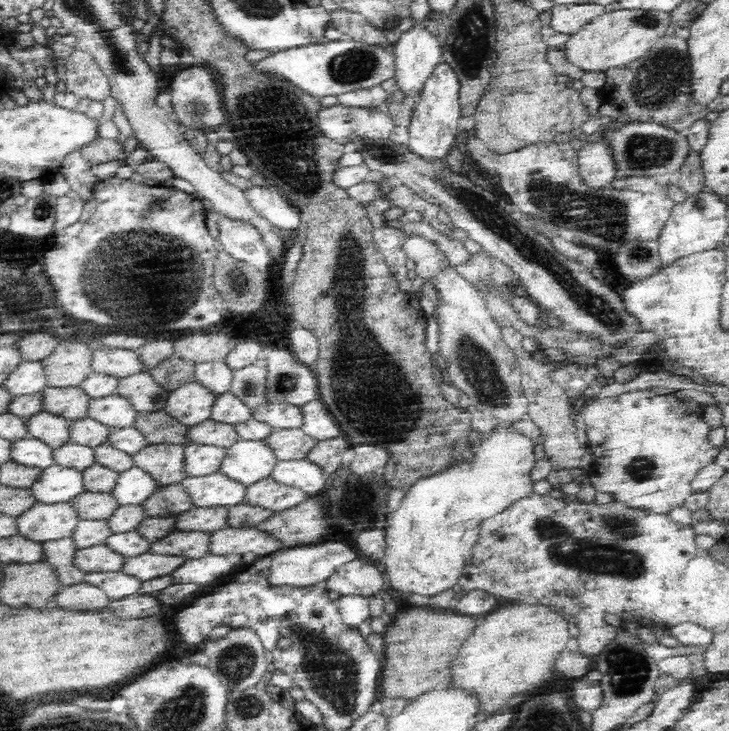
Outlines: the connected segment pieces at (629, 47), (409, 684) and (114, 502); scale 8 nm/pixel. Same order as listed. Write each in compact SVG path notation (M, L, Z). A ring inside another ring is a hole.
M624 10L604 12L585 24L578 32L570 34L570 39L565 43L566 62L573 64L584 72L605 72L612 67L625 67L633 60L644 56L665 35L671 19L671 13L655 10Z
M413 606L395 614L392 620L394 624L388 627L384 636L386 652L380 672L379 698L402 697L414 700L430 689L450 687L454 660L457 659L464 640L476 628L477 617L466 616L452 609Z
M84 492L72 501L80 520L108 520L122 504L112 493Z

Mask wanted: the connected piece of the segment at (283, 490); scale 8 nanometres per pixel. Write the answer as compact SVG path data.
M269 477L248 487L244 503L260 505L277 513L304 502L307 497L303 490L282 484Z

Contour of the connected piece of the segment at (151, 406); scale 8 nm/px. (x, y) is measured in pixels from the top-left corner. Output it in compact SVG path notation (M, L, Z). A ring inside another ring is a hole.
M147 371L120 379L116 394L130 400L140 414L163 410L171 392L158 385Z

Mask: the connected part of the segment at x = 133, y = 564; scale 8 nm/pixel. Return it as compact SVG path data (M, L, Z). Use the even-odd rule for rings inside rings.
M148 551L135 557L126 557L122 571L136 576L142 582L146 582L147 580L171 575L188 559L188 557L182 555L160 554Z

